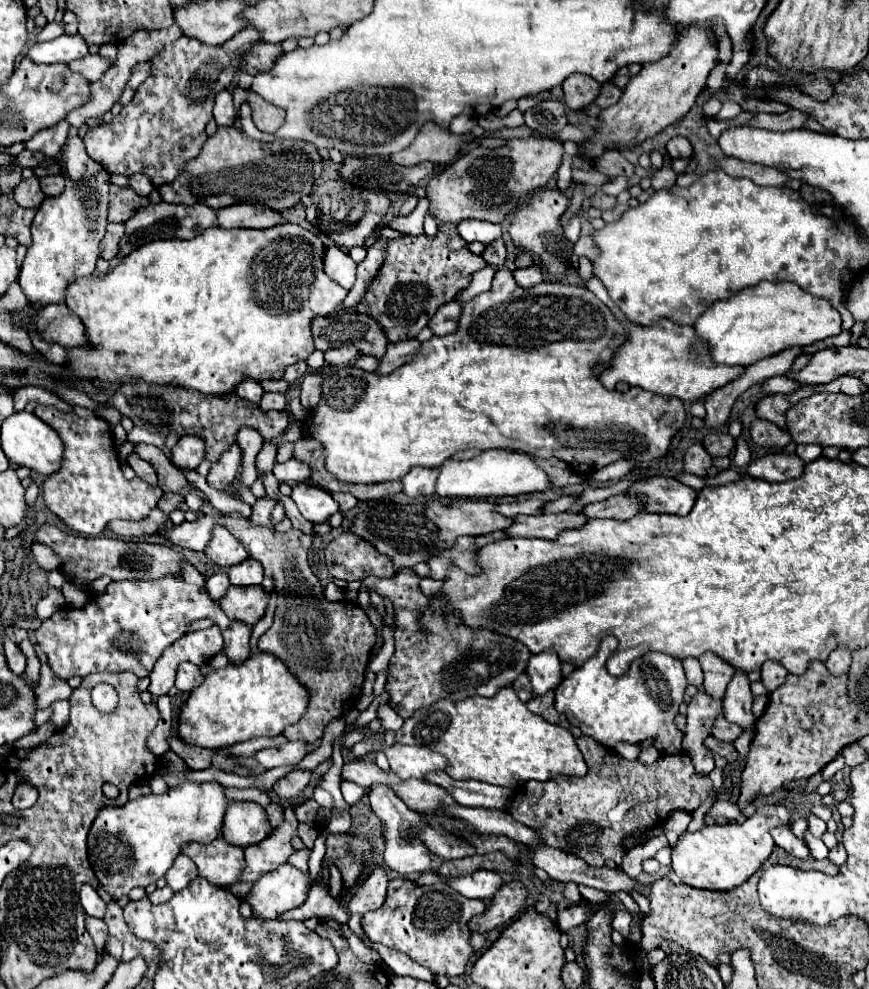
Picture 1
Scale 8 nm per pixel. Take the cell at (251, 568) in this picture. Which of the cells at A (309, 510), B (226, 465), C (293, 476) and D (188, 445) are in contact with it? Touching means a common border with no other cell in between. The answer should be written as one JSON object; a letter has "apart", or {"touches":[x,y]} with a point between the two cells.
{"A":"apart","B":"apart","C":"apart","D":"apart"}

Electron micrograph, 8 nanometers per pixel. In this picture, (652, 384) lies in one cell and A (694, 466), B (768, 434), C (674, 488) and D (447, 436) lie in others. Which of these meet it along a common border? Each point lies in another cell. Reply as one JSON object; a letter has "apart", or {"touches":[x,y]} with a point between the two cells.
{"A":"apart","B":"apart","C":"apart","D":{"touches":[611,314]}}

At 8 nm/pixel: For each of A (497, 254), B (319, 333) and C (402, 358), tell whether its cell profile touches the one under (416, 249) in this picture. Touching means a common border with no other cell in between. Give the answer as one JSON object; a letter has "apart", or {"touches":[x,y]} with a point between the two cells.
{"A":{"touches":[484,259]},"B":{"touches":[378,323]},"C":{"touches":[403,339]}}

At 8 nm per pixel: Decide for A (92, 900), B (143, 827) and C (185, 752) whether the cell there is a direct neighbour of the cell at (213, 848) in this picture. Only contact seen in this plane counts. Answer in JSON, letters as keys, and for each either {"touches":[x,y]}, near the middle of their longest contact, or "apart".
{"A":"apart","B":{"touches":[199,842]},"C":"apart"}

